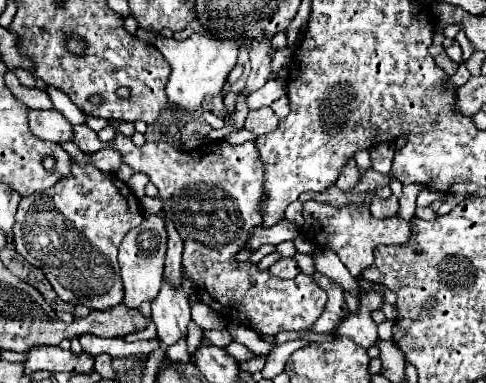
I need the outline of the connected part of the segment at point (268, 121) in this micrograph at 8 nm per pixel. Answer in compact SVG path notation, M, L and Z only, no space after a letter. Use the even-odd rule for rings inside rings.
M259 108L259 110L253 110L249 112L243 128L257 134L257 136L263 136L267 132L273 132L279 124L279 118L273 114L271 108Z

